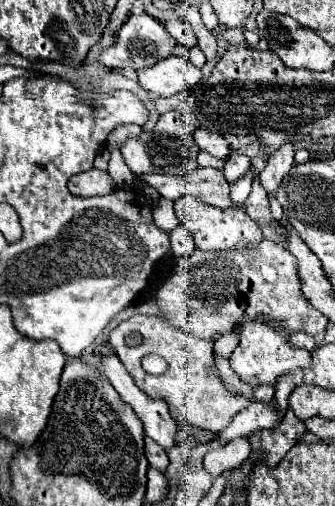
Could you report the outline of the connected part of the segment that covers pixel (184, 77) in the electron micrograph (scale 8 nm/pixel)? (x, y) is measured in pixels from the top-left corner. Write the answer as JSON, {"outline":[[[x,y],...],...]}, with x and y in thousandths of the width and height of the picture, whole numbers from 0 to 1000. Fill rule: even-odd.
{"outline":[[[501,111],[490,119],[472,119],[460,130],[412,138],[406,146],[412,166],[436,182],[472,190],[519,190],[603,158],[597,134],[585,134],[549,111]]]}

